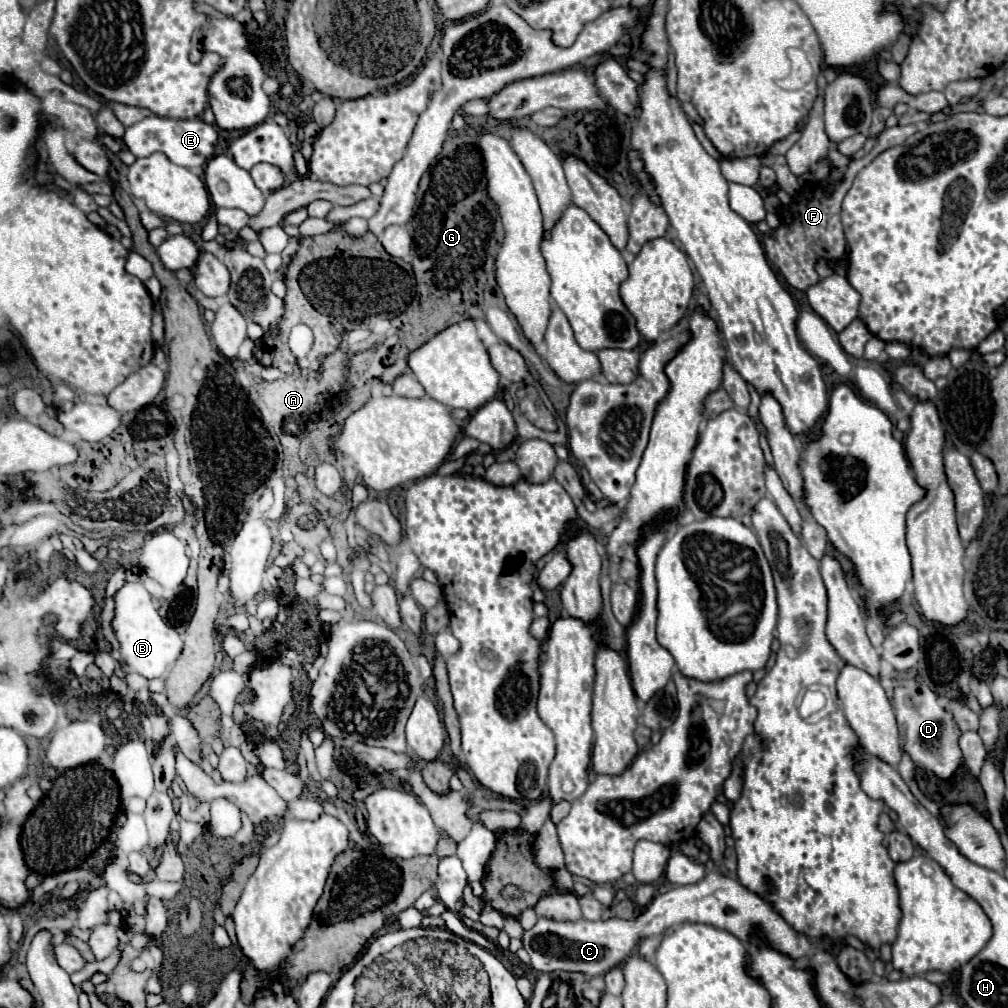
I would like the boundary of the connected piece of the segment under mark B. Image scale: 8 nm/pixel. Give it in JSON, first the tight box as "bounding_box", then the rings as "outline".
{"bounding_box":[112,582,182,680],"outline":[[[124,582],[124,586],[116,590],[112,598],[114,598],[112,630],[116,634],[116,640],[120,642],[120,654],[124,664],[148,680],[166,676],[166,670],[176,662],[176,656],[180,656],[182,652],[180,634],[160,618],[148,590],[142,584]]]}

